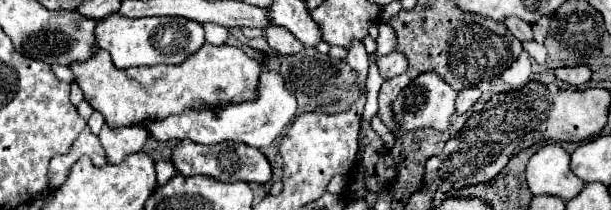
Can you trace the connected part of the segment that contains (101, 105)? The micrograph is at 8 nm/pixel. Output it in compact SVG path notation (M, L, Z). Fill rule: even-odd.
M205 43L187 63L179 67L137 67L119 71L107 51L97 49L87 63L73 63L71 71L79 83L85 101L103 113L109 127L143 125L155 119L179 115L183 109L203 109L235 105L257 99L259 89L259 63L247 57L239 47L209 45Z

